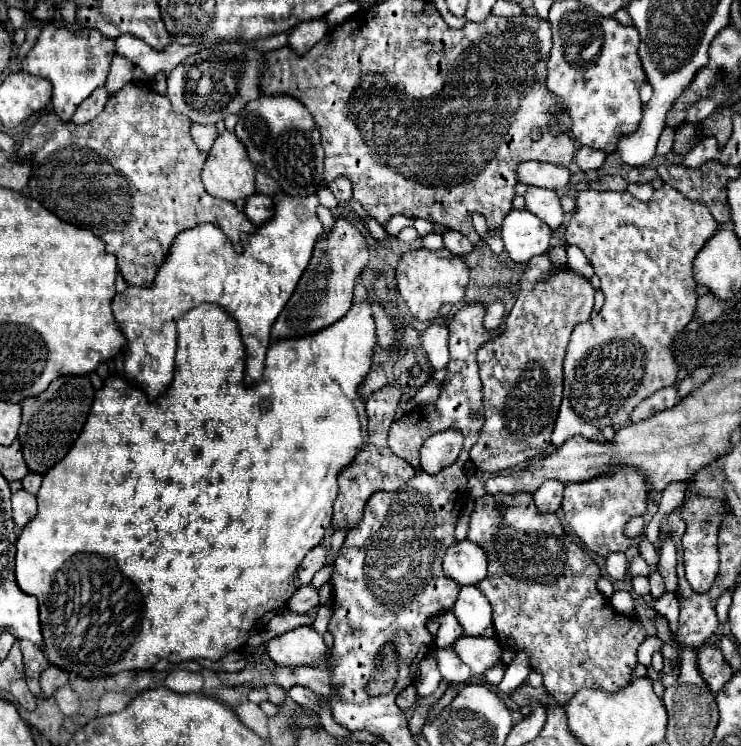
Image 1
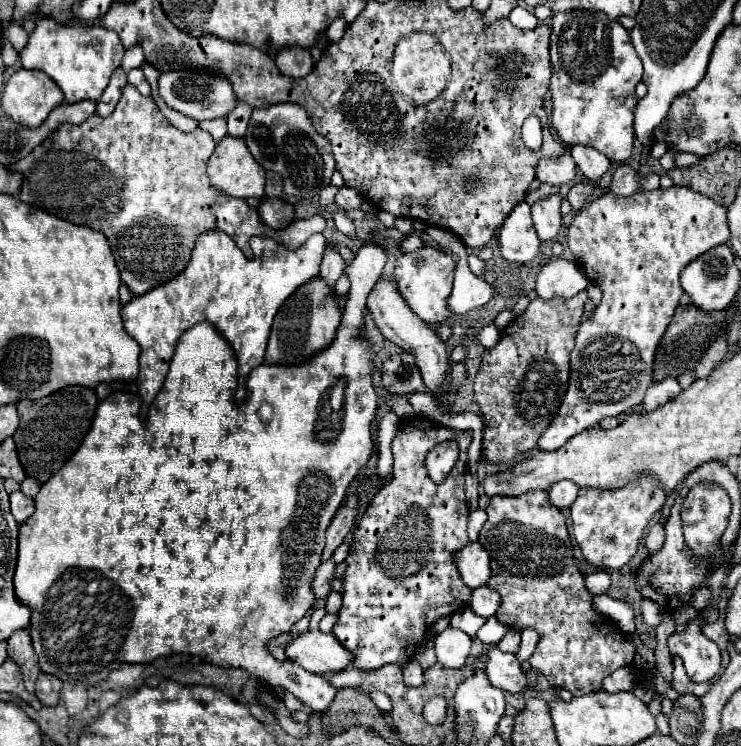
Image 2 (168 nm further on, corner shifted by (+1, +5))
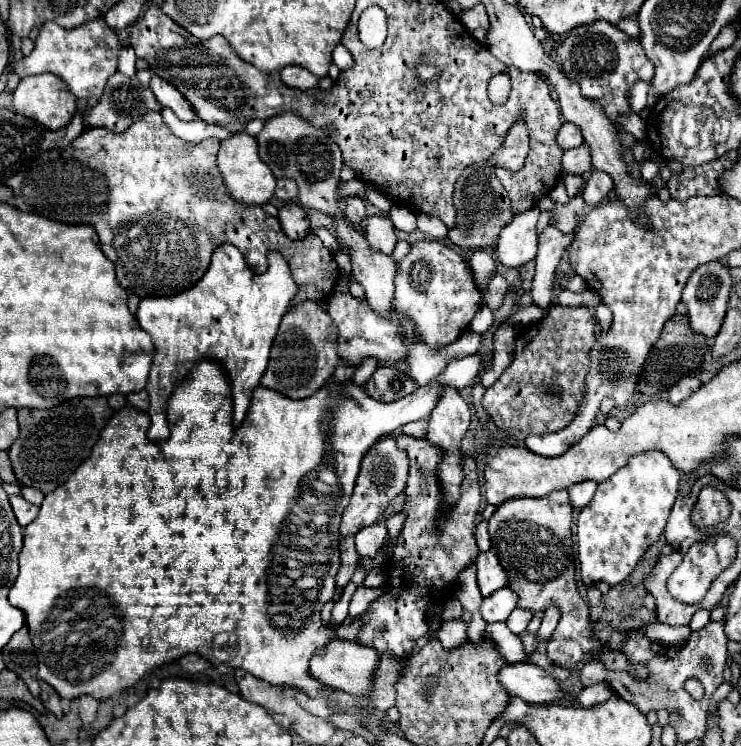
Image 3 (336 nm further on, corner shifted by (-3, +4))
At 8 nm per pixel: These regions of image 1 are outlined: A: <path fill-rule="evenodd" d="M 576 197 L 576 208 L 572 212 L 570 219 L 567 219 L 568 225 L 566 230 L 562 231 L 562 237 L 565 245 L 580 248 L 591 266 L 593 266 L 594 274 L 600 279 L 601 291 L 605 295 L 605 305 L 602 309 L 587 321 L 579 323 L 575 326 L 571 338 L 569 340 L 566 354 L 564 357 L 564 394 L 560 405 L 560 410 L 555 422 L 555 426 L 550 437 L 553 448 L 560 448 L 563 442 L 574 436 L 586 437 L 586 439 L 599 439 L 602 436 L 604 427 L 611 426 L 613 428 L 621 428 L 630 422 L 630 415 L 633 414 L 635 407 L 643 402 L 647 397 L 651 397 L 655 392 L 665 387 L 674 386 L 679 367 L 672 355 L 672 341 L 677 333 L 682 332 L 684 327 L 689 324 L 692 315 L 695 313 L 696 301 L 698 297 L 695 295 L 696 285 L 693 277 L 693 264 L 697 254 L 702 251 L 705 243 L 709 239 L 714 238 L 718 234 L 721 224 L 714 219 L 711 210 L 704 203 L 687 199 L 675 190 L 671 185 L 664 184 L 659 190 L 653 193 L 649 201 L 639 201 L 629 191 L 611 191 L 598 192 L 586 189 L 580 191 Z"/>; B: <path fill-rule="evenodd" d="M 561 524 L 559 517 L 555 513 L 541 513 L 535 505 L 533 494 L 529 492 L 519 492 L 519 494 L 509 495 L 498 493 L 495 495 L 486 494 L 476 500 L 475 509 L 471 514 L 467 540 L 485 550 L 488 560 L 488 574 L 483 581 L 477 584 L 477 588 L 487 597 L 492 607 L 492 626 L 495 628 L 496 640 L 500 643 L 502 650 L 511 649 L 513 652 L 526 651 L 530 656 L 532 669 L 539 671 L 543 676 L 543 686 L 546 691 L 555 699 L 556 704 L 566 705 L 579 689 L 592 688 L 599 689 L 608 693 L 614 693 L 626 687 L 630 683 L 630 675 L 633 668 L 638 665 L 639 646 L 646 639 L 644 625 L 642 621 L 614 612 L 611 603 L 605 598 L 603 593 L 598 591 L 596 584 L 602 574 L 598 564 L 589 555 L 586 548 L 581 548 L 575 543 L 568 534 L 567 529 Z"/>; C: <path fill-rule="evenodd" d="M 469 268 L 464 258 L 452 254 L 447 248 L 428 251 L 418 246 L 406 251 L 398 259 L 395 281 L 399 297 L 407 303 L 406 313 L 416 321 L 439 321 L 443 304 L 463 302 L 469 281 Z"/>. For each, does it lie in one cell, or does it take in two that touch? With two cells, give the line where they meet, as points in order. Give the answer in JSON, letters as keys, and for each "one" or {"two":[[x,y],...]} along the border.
{"A":"one","B":"one","C":"one"}

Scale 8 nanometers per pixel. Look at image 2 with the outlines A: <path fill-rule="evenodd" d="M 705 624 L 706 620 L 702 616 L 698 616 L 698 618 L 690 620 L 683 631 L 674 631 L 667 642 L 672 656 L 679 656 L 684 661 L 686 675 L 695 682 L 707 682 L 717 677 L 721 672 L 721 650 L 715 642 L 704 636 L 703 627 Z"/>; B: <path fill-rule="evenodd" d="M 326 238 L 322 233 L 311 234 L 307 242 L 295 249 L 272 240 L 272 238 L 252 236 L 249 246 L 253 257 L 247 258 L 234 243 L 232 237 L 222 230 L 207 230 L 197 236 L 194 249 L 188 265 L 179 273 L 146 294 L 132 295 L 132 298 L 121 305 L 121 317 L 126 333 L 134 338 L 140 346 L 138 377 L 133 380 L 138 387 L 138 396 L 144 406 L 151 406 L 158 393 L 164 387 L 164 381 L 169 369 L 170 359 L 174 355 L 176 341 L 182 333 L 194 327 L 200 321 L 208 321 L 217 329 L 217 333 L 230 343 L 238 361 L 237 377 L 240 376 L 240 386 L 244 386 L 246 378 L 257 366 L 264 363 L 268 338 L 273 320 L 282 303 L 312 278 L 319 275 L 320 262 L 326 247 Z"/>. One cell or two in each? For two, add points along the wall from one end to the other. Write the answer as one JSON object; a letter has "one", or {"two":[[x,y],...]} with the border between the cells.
{"A":"one","B":"one"}

